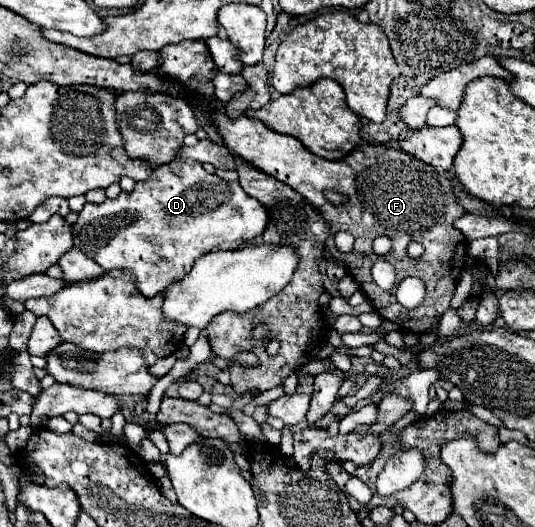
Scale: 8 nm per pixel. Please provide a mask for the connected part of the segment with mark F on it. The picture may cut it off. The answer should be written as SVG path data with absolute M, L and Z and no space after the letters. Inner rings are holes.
M220 100L212 104L210 120L234 156L246 160L260 172L292 186L292 190L300 192L320 210L322 218L330 222L330 234L326 238L328 250L334 246L334 234L338 230L346 230L354 236L354 250L350 254L342 254L336 248L332 248L332 254L348 264L348 272L384 320L398 324L402 332L422 334L430 330L450 308L450 298L456 290L456 278L464 268L462 258L466 258L466 240L452 226L452 220L460 218L464 212L458 202L454 202L452 182L444 172L436 172L432 166L426 166L402 150L380 144L362 144L344 160L330 162L310 154L294 136L274 132L260 120L250 120L248 116L230 120ZM326 188L348 196L348 202L342 206L332 206L322 194ZM378 236L388 236L392 240L392 252L388 256L376 256L372 252L372 238ZM410 242L420 242L424 246L420 258L410 258L406 254ZM362 254L366 254L366 258L362 258ZM376 258L382 258L394 266L396 284L400 284L406 276L416 276L426 284L426 298L418 308L408 310L400 306L396 302L396 288L378 288L370 276L370 268Z

